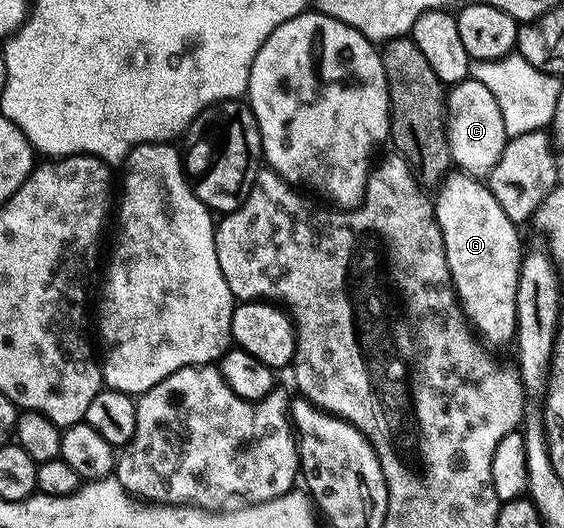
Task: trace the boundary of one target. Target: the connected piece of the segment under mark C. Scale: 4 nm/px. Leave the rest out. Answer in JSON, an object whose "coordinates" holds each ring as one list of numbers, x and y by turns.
{"coordinates":[[466,79,457,85,448,86,444,107,445,138,450,162,462,173,469,173,478,179,488,178,507,140,503,114,499,112,499,103,495,103,495,95,491,95,483,83]]}

